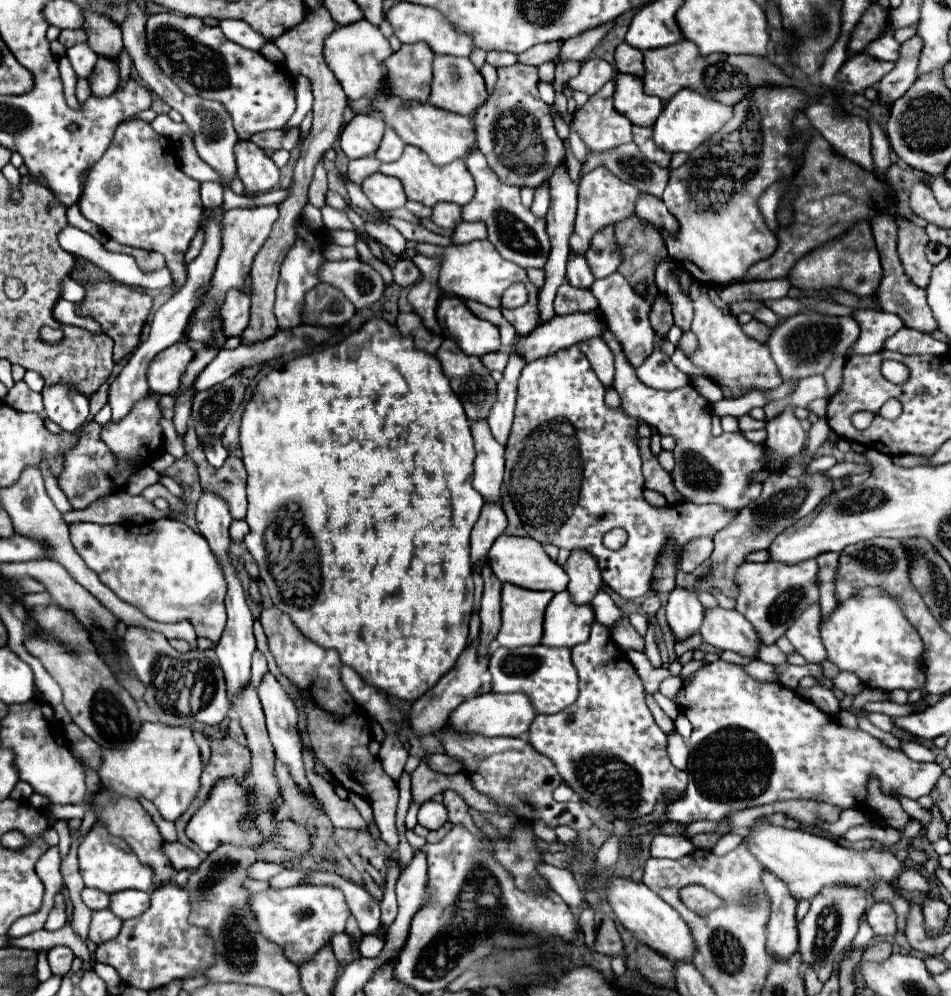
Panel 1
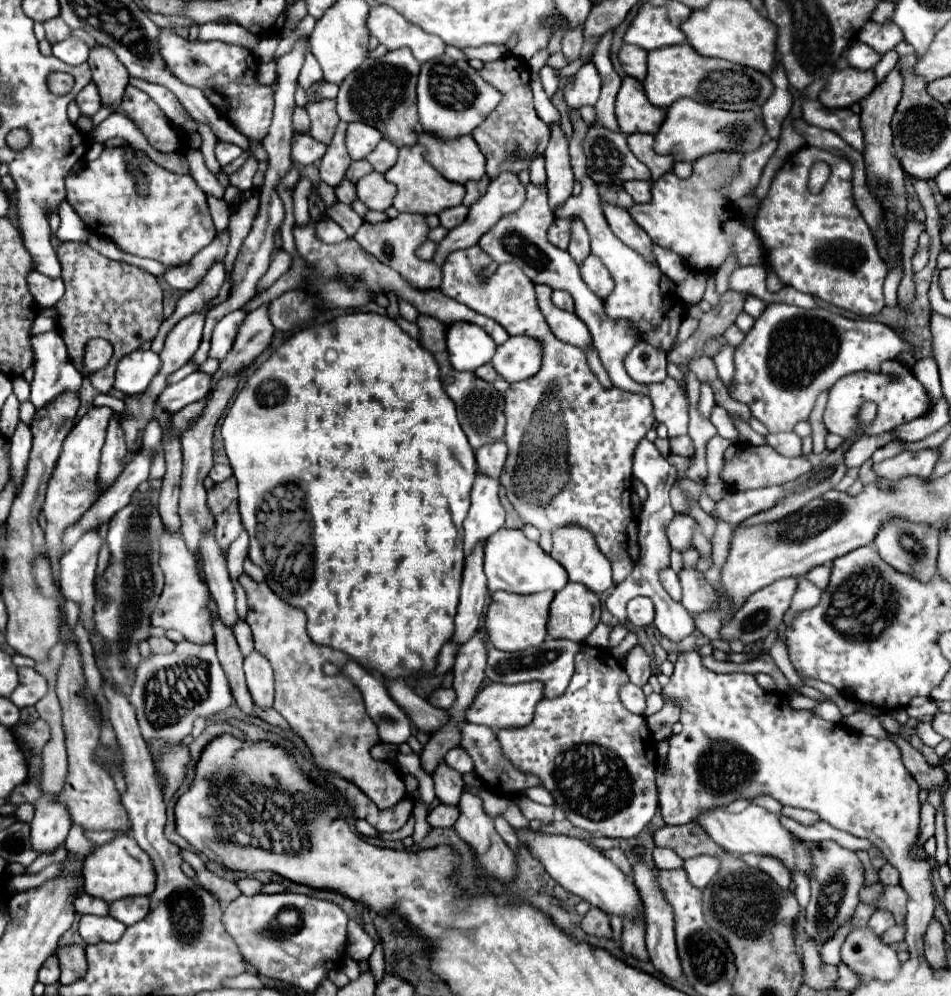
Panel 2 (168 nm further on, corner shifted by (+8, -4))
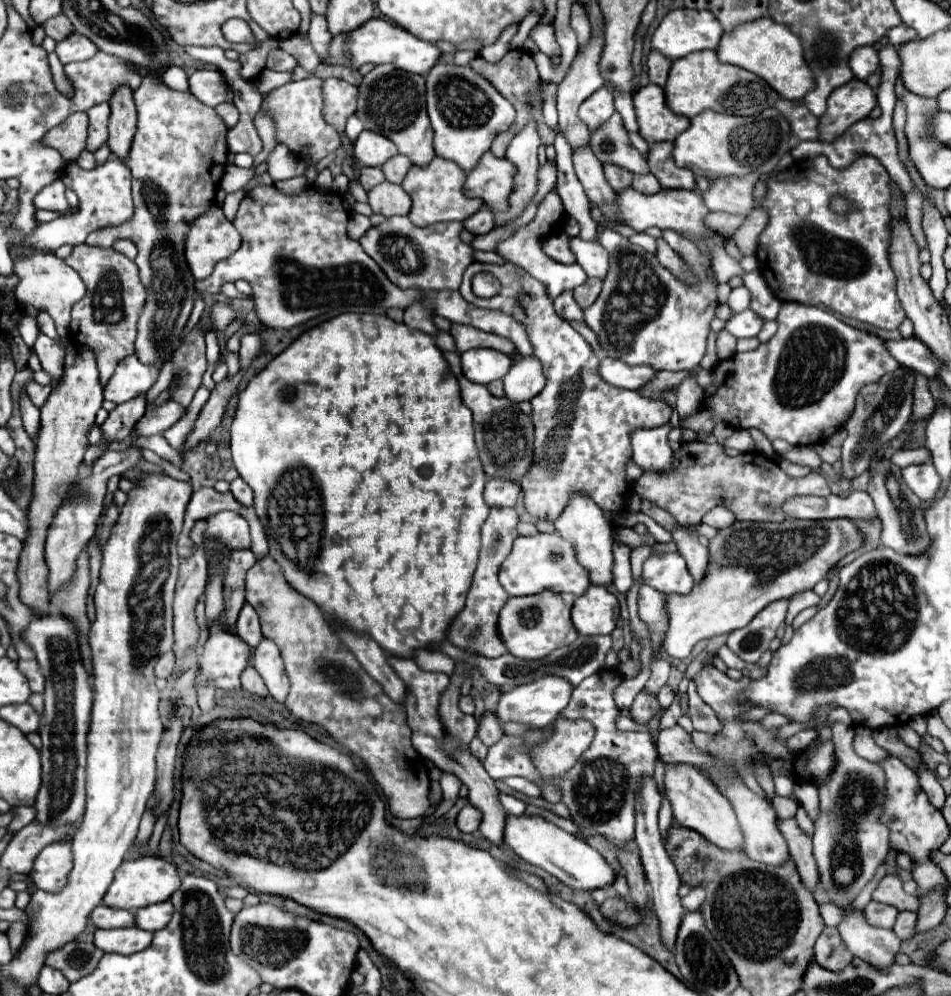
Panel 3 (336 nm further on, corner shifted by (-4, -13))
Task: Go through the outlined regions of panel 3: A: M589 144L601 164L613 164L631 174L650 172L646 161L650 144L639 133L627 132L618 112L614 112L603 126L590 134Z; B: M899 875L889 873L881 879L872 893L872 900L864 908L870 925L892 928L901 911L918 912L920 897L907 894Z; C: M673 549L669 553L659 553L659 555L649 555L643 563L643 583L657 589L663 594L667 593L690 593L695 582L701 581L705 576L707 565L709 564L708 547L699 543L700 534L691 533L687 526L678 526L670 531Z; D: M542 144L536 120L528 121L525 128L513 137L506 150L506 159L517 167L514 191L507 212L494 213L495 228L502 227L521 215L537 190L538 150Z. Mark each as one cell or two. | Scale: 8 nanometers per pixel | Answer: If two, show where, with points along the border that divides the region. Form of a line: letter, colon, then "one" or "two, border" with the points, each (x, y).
A: two, border (629, 132), (629, 141), (645, 157)
B: two, border (872, 900), (892, 904), (899, 912)
C: two, border (673, 548), (685, 561), (688, 571), (696, 581)
D: one

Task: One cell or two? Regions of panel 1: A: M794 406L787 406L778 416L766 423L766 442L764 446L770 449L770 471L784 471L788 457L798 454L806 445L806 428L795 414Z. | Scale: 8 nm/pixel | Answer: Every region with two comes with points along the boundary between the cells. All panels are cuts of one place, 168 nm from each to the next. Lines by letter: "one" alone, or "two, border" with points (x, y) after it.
A: one

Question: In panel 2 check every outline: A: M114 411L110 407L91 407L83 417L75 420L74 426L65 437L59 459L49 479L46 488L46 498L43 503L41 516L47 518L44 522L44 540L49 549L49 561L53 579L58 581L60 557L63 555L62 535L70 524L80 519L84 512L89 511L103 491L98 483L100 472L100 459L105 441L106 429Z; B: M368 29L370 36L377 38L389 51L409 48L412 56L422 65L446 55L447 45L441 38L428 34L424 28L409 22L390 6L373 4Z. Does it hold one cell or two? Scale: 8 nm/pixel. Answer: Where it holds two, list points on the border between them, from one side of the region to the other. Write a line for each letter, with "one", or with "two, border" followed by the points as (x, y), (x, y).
A: one
B: one

